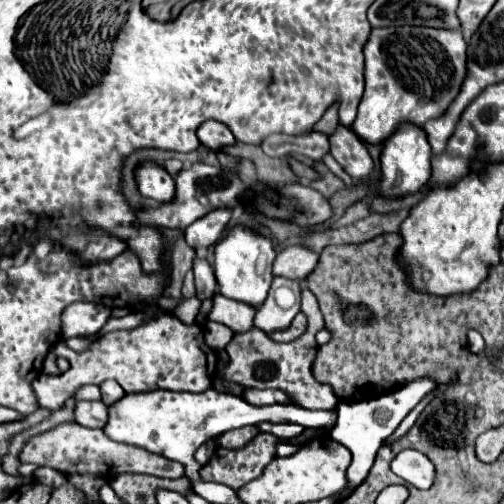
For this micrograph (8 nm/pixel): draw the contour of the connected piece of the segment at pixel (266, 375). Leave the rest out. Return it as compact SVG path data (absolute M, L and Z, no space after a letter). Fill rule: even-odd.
M308 288L302 292L302 312L308 318L306 332L298 340L292 340L292 342L274 343L267 336L258 337L260 333L264 334L258 328L250 328L248 332L234 334L234 338L226 346L226 352L230 356L230 364L220 374L226 380L238 382L246 388L280 388L280 390L288 392L290 398L298 406L304 406L304 408L312 408L312 410L334 408L338 404L338 398L334 396L334 390L330 390L328 384L322 384L312 376L312 362L314 362L316 350L318 350L318 344L316 344L314 336L316 336L318 330L324 328L324 318L322 318L322 312L318 308L316 296ZM257 342L261 343L262 348L257 345Z

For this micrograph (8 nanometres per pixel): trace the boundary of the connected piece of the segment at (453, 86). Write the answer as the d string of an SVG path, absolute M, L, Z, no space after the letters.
M428 26L372 28L364 58L366 90L352 128L370 144L384 142L400 122L424 126L426 120L444 114L466 76L466 42L460 30Z

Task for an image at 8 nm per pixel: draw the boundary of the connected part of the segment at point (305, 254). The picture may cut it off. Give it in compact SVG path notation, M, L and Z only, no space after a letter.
M302 244L286 246L274 260L274 276L306 278L318 264L318 254Z

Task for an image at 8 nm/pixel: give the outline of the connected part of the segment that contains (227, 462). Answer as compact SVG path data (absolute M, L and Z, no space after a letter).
M260 432L250 440L250 444L228 450L228 448L216 448L212 460L202 466L202 480L214 480L220 484L226 484L230 488L242 488L250 480L254 480L270 460L276 458L276 446L284 442L278 440L274 434Z

